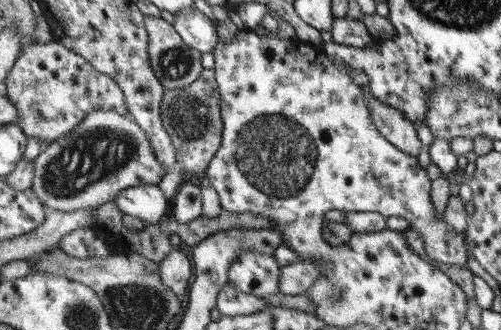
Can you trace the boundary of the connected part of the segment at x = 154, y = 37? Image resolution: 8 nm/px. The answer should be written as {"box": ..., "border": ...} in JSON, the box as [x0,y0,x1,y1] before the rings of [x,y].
{"box":[144,16,204,91],"border":[[[145,16],[144,27],[148,31],[148,54],[150,66],[156,73],[156,78],[167,91],[182,89],[198,81],[204,68],[200,61],[201,52],[188,46],[176,32],[175,26],[166,22],[164,18]]]}

